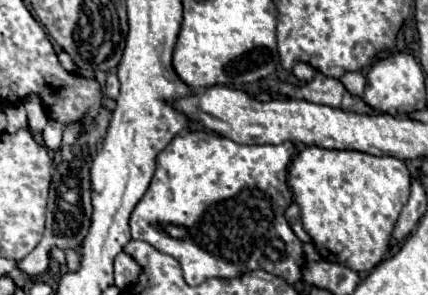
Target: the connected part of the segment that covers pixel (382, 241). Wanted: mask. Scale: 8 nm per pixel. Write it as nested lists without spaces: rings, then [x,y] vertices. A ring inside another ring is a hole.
[[[307,146],[291,162],[289,186],[295,202],[299,204],[303,228],[311,236],[321,258],[343,264],[355,272],[371,272],[389,250],[393,226],[411,192],[411,174],[403,160],[391,156],[371,156],[357,150],[325,150],[319,146]]]

